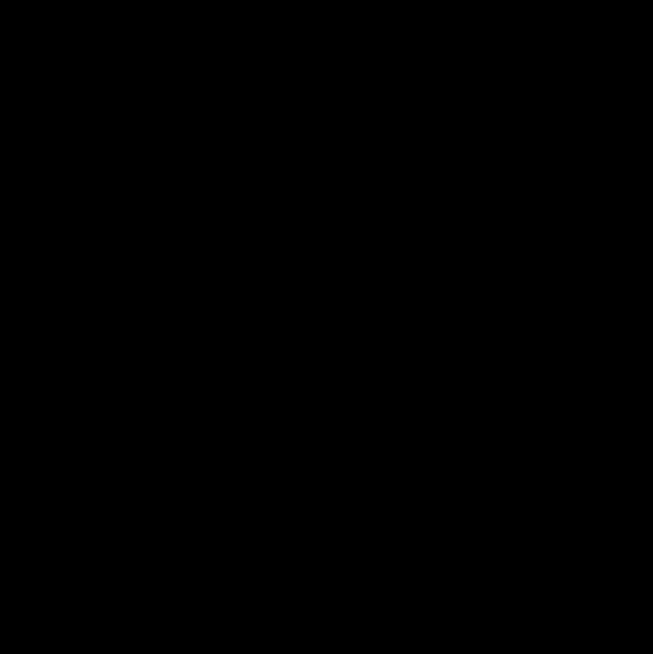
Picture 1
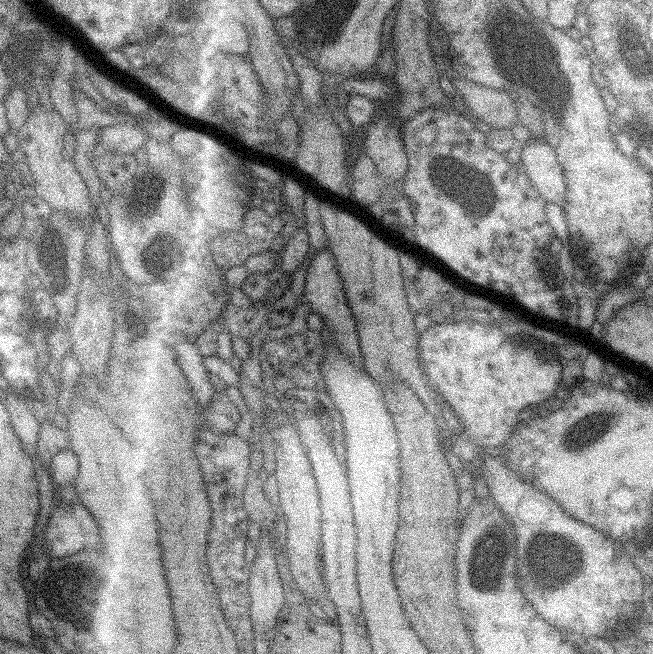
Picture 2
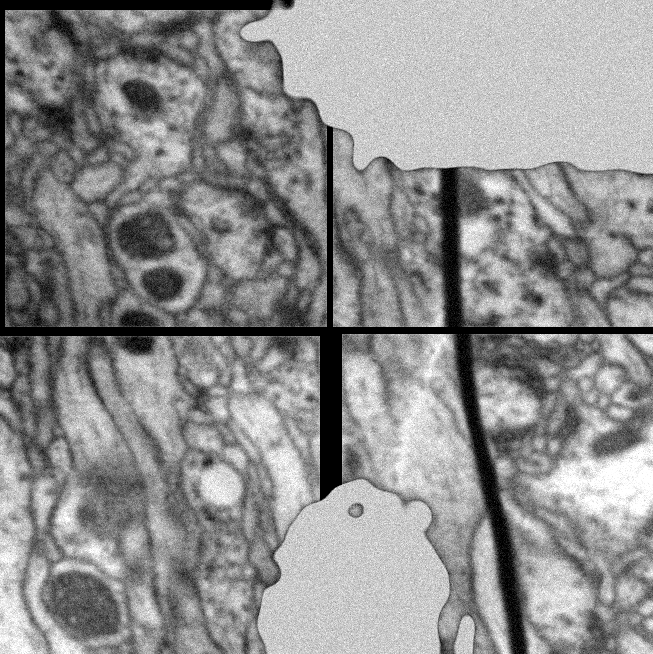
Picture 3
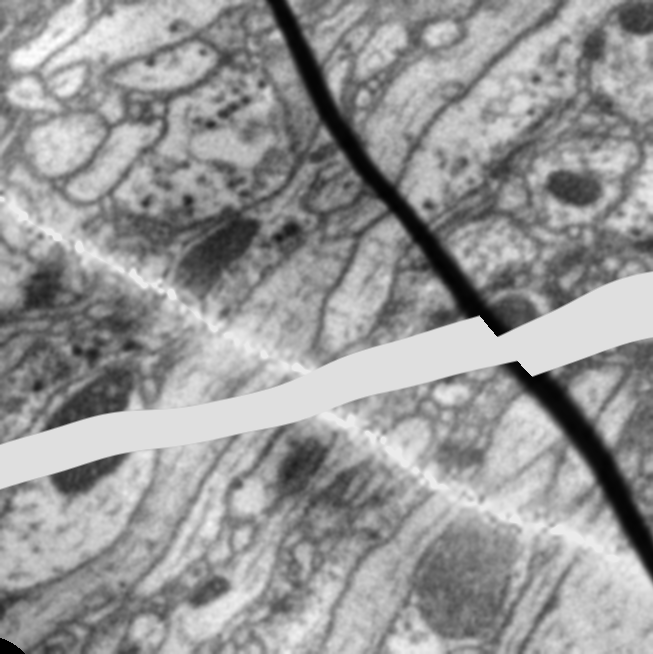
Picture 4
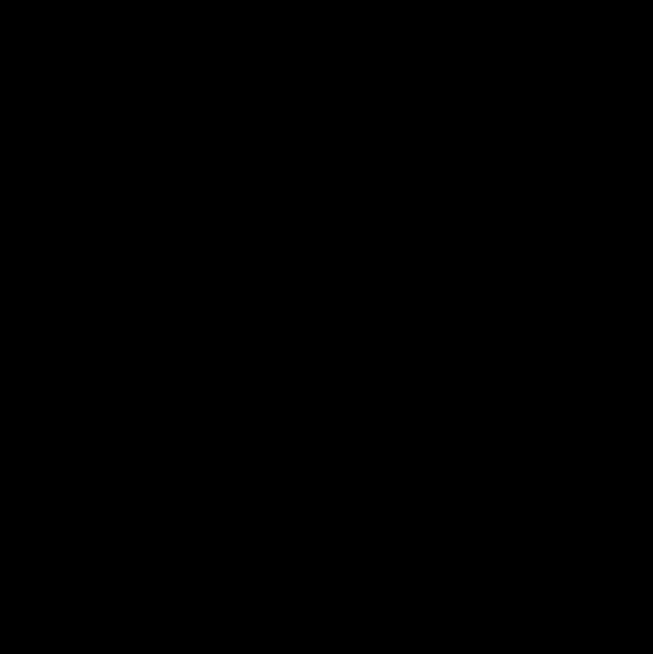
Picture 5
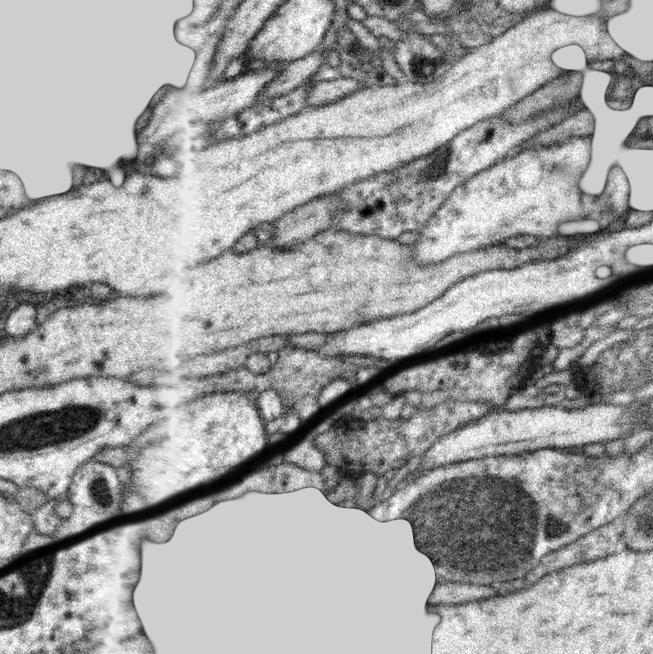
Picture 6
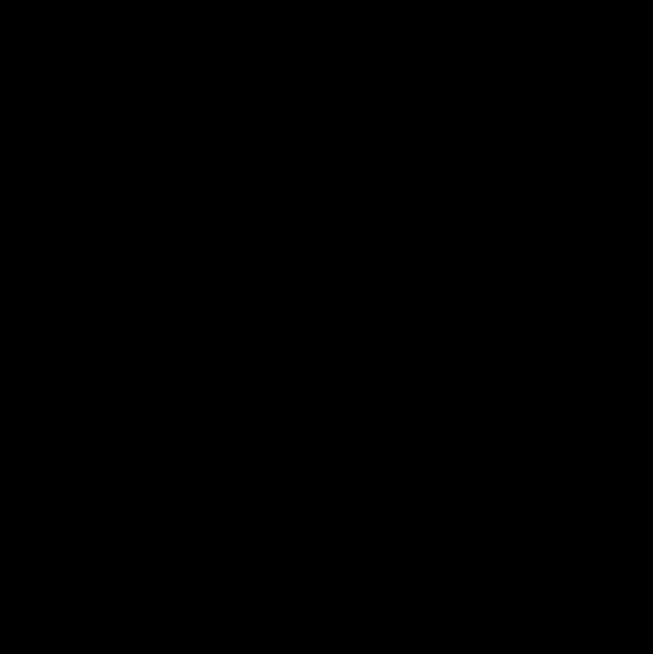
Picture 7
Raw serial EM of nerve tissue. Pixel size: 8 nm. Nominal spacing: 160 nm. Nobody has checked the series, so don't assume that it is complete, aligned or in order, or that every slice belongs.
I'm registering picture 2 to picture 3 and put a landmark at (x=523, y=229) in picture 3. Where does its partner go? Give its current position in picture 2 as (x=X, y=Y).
(x=528, y=235)

